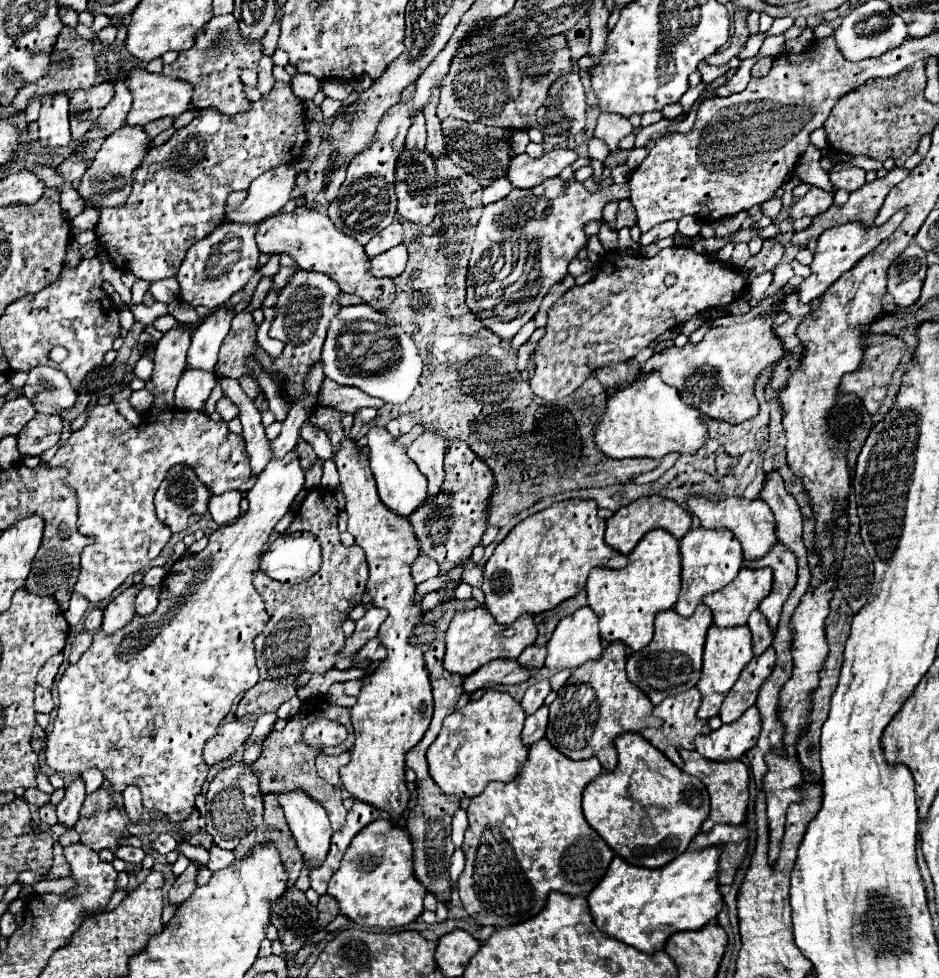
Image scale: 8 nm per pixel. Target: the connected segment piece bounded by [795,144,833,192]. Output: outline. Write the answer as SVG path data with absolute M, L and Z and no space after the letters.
M812 144L807 147L809 152L817 152L816 160L812 160L805 166L798 165L795 169L795 174L804 183L809 183L823 190L833 192L833 184L831 184L828 172L820 166L821 152Z

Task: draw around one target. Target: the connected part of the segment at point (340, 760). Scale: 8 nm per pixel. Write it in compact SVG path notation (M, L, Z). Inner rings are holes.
M349 750L337 754L337 756L325 756L321 754L317 758L317 772L323 780L331 784L339 784L339 768L349 762Z

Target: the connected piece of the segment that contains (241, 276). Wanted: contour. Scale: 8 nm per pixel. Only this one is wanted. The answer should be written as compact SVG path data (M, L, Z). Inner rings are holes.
M223 224L215 228L205 240L199 240L195 246L189 248L179 272L177 282L181 286L179 298L191 306L207 306L217 308L223 306L235 292L243 290L249 282L251 274L257 268L259 248L255 242L257 224Z

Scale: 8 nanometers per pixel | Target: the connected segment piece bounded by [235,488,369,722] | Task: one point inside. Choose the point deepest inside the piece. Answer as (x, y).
(307, 637)

